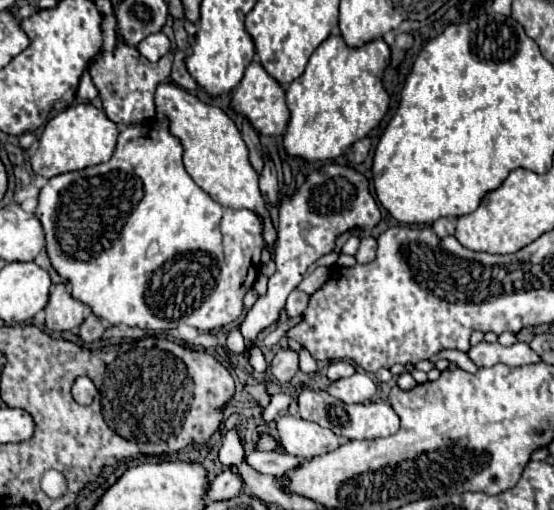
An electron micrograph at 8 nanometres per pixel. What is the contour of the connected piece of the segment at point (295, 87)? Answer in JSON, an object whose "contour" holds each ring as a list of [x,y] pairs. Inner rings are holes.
{"contour":[[[328,37],[326,41],[322,41],[320,47],[312,53],[302,77],[298,77],[286,89],[286,105],[290,109],[290,121],[282,141],[284,151],[308,163],[332,161],[332,159],[338,159],[356,141],[364,139],[374,127],[378,127],[378,123],[388,111],[390,97],[386,89],[382,87],[382,79],[380,79],[388,63],[390,63],[390,49],[388,45],[384,45],[382,39],[368,43],[366,47],[360,47],[360,49],[348,49],[342,37]]]}

